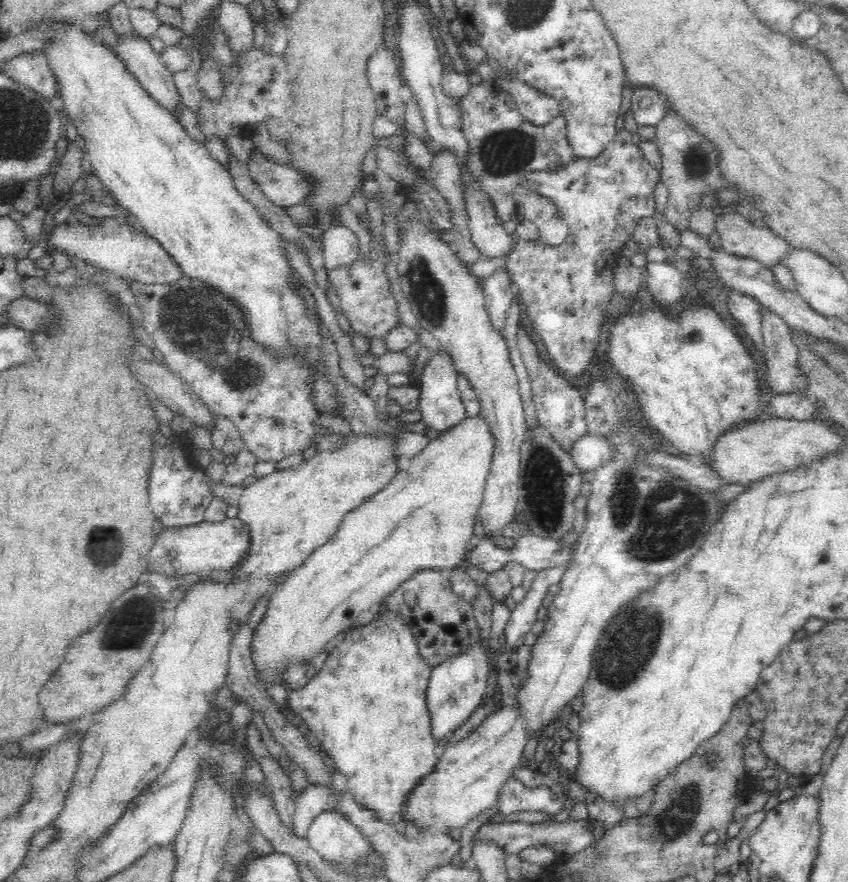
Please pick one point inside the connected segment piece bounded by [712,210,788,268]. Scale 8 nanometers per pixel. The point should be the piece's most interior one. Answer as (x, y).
(737, 234)

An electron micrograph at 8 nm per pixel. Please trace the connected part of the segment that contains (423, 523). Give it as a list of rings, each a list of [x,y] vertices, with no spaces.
[[[481,416],[468,417],[454,430],[442,432],[418,456],[404,462],[396,478],[342,520],[331,540],[314,552],[276,588],[268,617],[252,640],[252,659],[263,680],[276,680],[273,670],[288,657],[309,657],[331,642],[350,621],[357,619],[388,591],[394,590],[415,570],[424,567],[451,569],[459,565],[473,535],[474,522],[483,501],[485,478],[493,440]]]

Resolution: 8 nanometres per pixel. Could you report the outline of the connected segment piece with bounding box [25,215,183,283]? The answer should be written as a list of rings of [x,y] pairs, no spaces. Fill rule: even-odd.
[[[71,215],[62,222],[49,219],[42,226],[40,235],[27,238],[26,246],[44,244],[48,252],[66,253],[74,260],[84,261],[86,266],[101,268],[109,275],[124,280],[163,283],[172,282],[183,274],[182,266],[173,254],[141,228],[124,223],[117,215],[91,217],[91,221],[92,224],[86,224]]]

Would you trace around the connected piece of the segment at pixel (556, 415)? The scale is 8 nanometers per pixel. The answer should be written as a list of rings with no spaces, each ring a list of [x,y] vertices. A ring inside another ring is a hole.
[[[527,310],[520,314],[520,320],[516,322],[516,348],[520,352],[524,368],[528,373],[528,382],[530,382],[530,402],[534,403],[536,409],[536,418],[542,423],[558,441],[562,441],[564,449],[569,450],[569,442],[579,434],[586,432],[585,427],[585,398],[582,398],[580,390],[574,387],[551,360],[542,354],[538,342],[532,337],[530,332],[529,316]]]

